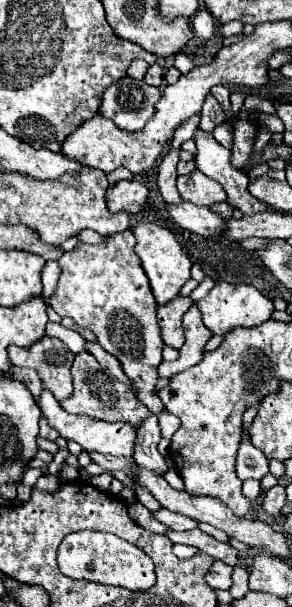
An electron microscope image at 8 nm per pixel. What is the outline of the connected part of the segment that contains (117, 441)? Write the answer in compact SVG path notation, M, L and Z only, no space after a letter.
M42 390L42 396L38 398L38 406L42 410L42 416L48 420L48 424L52 428L56 428L60 432L60 436L64 436L66 440L78 442L86 452L112 454L112 456L132 456L136 430L130 424L124 424L124 422L112 422L110 424L110 422L94 420L90 416L72 416L58 404L58 400L54 400L50 390Z

